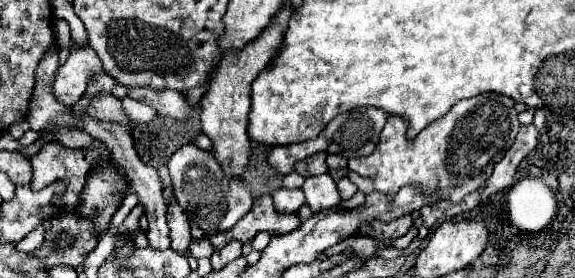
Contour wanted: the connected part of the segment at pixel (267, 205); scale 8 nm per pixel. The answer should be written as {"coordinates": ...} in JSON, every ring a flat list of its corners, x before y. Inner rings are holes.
{"coordinates":[[262,196,254,202,252,210,238,220,238,224,230,232,218,232,208,240,216,250,226,246,232,238,234,240,252,240,258,232,270,234,286,234,300,226,300,218,296,214,280,214,272,206,270,196]]}

